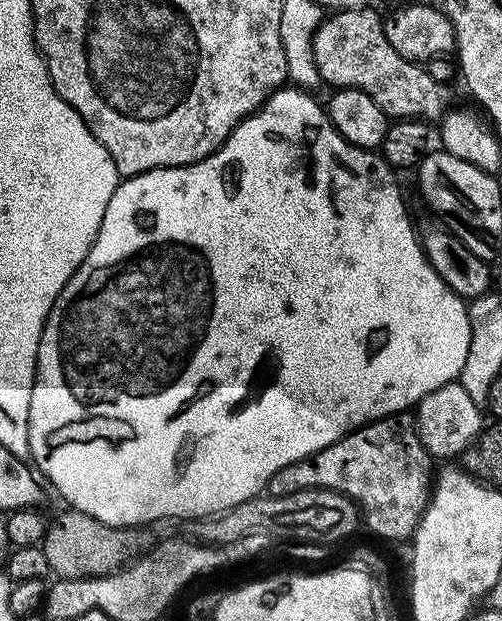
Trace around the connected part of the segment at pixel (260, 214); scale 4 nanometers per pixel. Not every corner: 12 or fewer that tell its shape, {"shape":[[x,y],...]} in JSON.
{"shape":[[283,85],[119,182],[29,458],[221,515],[455,382],[467,300]]}

